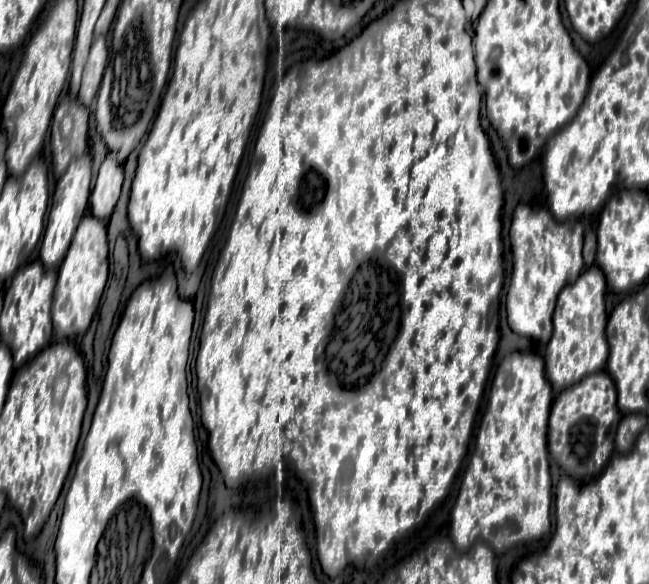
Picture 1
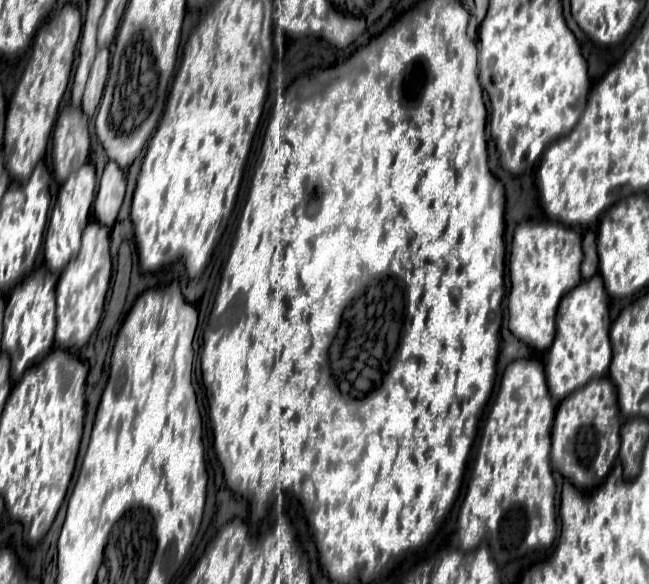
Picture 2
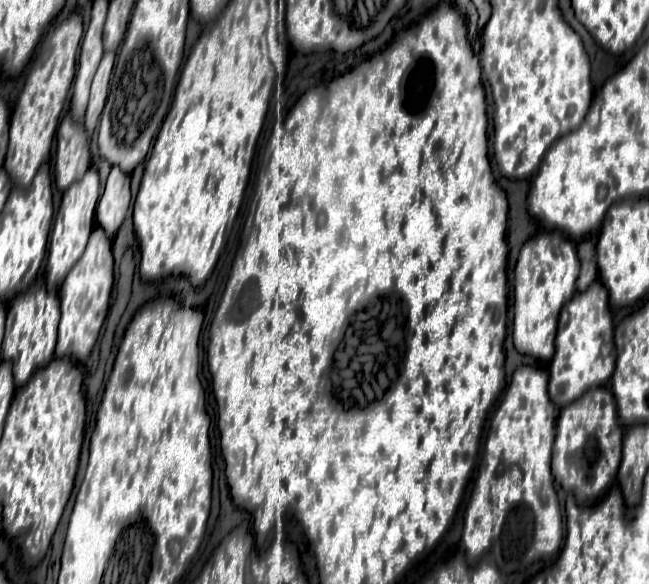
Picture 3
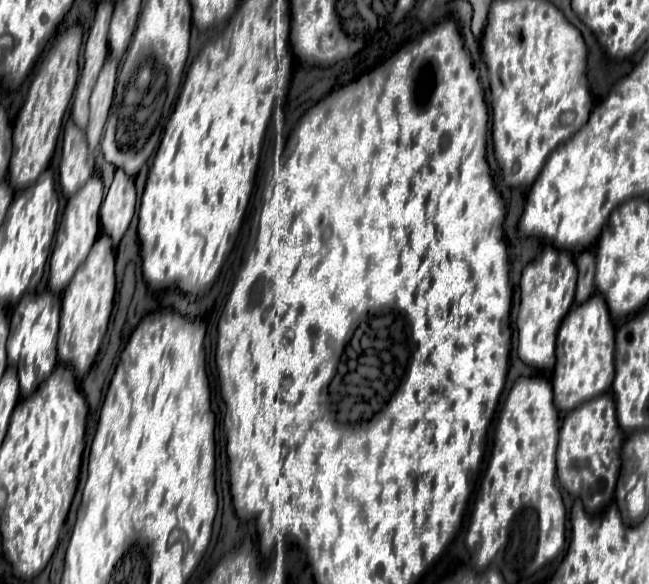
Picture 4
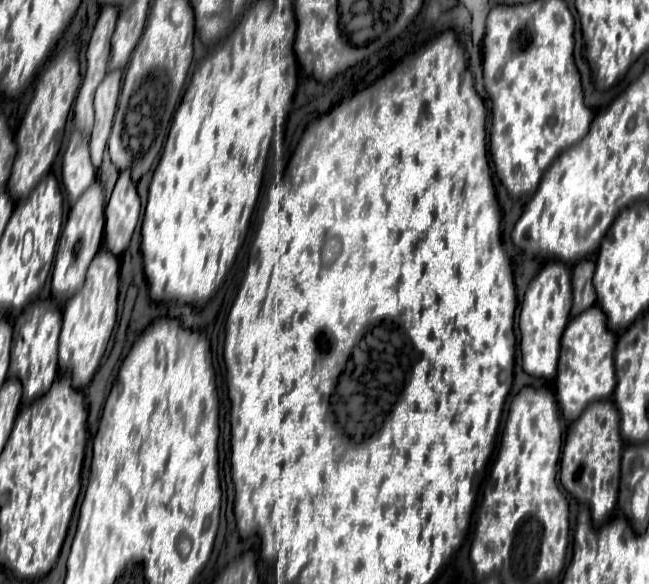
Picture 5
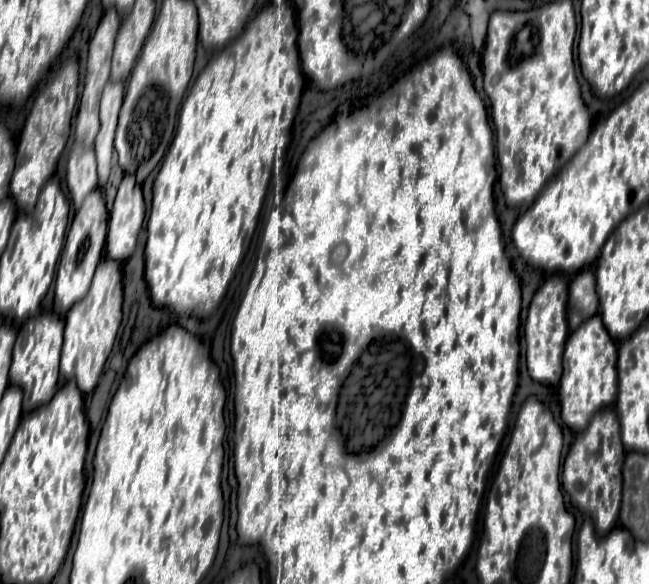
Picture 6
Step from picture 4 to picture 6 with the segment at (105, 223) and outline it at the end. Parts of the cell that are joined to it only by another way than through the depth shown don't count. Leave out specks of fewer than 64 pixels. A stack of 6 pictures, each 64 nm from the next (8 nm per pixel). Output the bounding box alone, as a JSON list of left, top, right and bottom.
[106,174,146,262]

